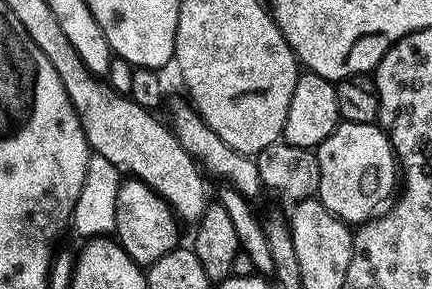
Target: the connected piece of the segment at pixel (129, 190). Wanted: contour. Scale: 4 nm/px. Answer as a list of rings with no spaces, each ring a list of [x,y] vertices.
[[[135,179],[125,180],[121,184],[115,234],[122,248],[138,266],[148,269],[162,260],[164,256],[179,250],[181,243],[178,226],[180,226],[179,220],[171,210],[170,204],[153,188]]]

